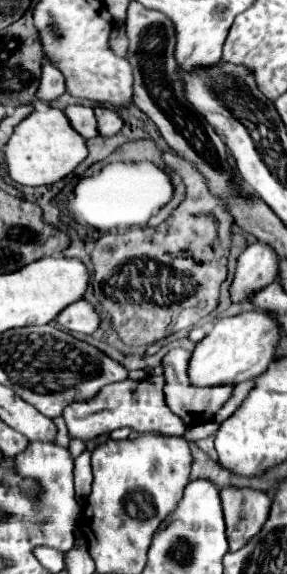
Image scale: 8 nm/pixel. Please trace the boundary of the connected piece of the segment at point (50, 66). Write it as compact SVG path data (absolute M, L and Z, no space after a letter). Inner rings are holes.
M47 61L43 65L41 85L37 89L39 97L45 99L45 101L51 101L51 99L57 99L59 95L63 95L63 91L65 91L65 77L63 77L63 73L57 69L55 63Z

